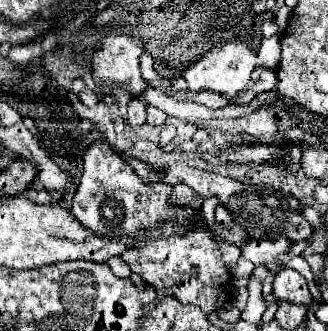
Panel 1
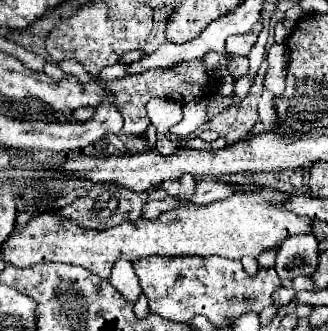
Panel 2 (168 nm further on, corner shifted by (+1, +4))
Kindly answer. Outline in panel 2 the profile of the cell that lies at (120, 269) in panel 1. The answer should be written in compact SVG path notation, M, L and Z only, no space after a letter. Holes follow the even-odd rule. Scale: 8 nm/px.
M116 261L116 265L112 267L112 275L110 275L110 283L124 295L128 297L128 301L136 301L138 295L142 293L140 291L140 285L138 285L138 277L132 269L132 263L130 261Z

